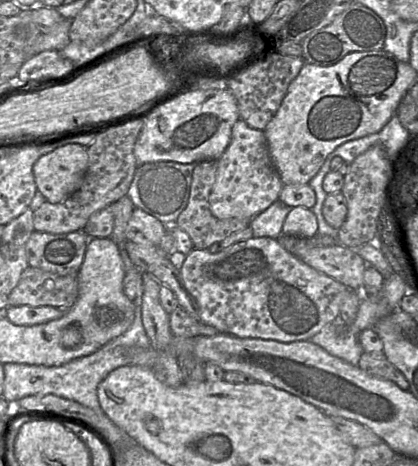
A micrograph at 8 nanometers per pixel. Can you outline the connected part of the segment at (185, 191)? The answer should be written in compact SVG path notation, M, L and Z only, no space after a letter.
M157 161L138 165L127 192L135 207L159 219L167 226L175 224L189 199L192 173L195 163Z

